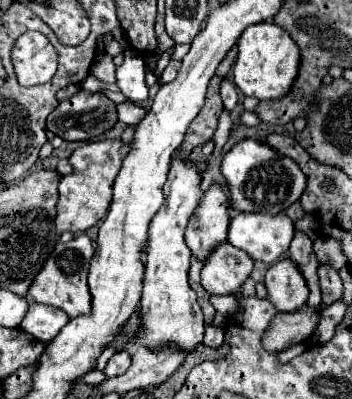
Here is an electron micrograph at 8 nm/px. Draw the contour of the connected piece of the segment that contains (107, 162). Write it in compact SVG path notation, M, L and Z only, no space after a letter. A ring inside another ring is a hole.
M115 139L115 141L95 141L73 151L69 161L75 167L75 173L63 177L59 183L59 201L55 215L57 237L65 231L83 233L105 217L111 203L111 185L119 173L127 149L129 145L123 145L119 139Z

